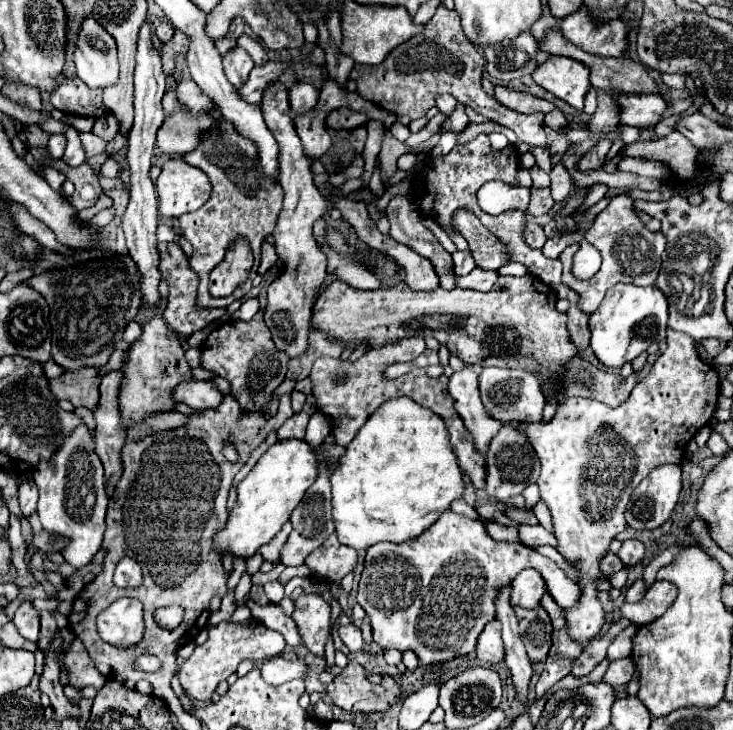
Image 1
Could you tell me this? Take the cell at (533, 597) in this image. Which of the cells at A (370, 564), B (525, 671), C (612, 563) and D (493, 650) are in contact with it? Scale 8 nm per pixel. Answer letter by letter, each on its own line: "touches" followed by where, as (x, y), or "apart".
A: touches (535, 570)
B: touches (510, 594)
C: apart
D: apart

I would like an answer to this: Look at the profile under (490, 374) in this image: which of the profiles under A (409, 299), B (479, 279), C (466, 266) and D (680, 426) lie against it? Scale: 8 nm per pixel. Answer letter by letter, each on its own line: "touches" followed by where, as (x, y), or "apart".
A: touches (523, 370)
B: apart
C: apart
D: touches (524, 421)

